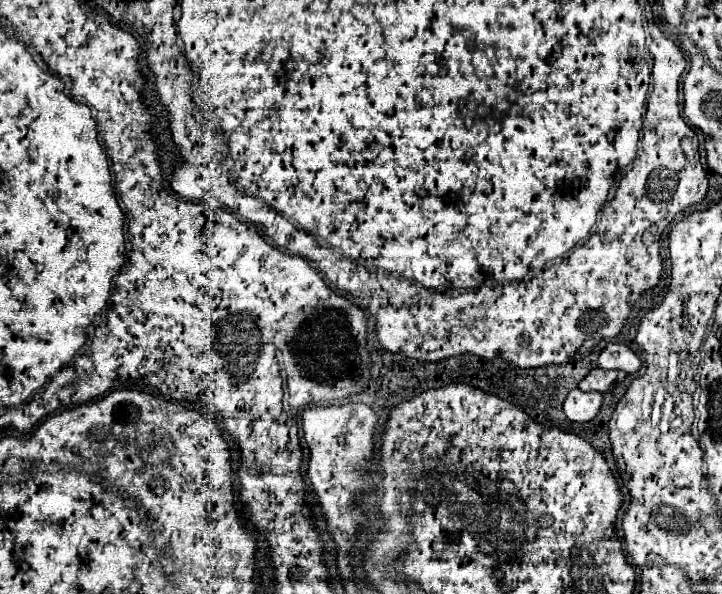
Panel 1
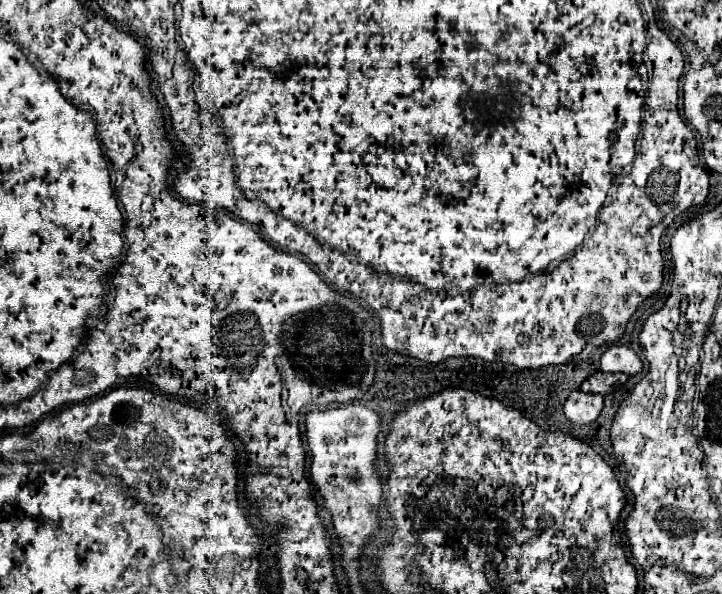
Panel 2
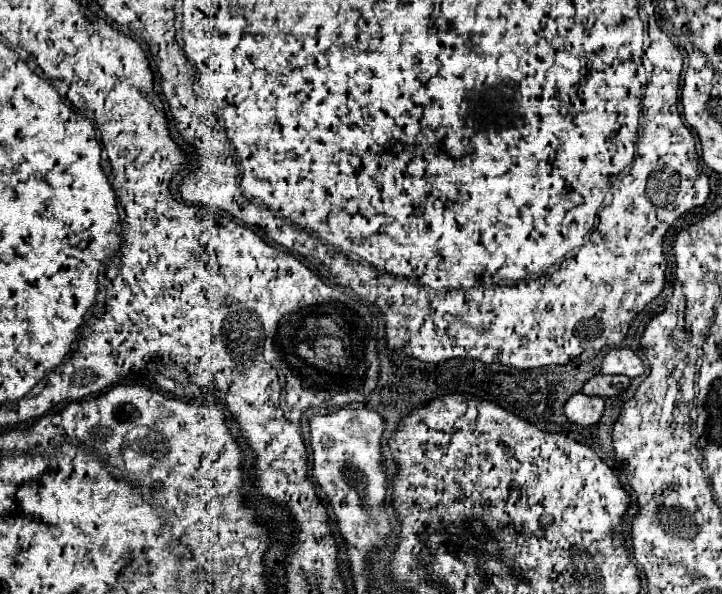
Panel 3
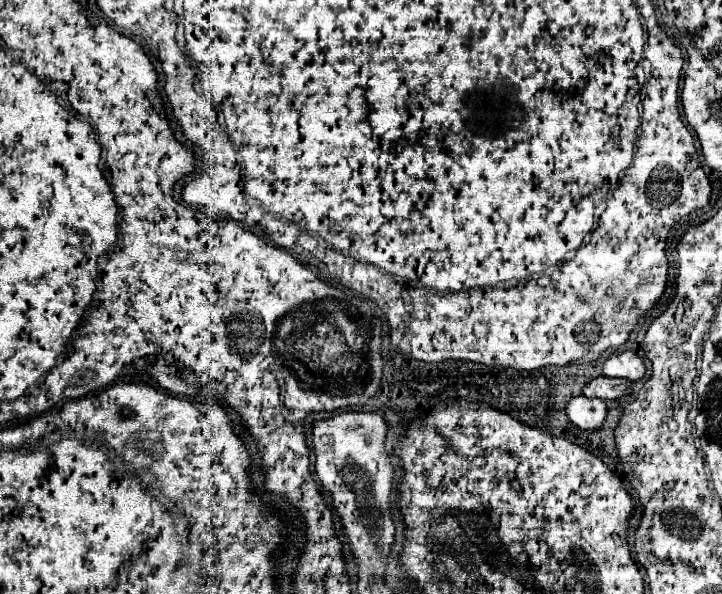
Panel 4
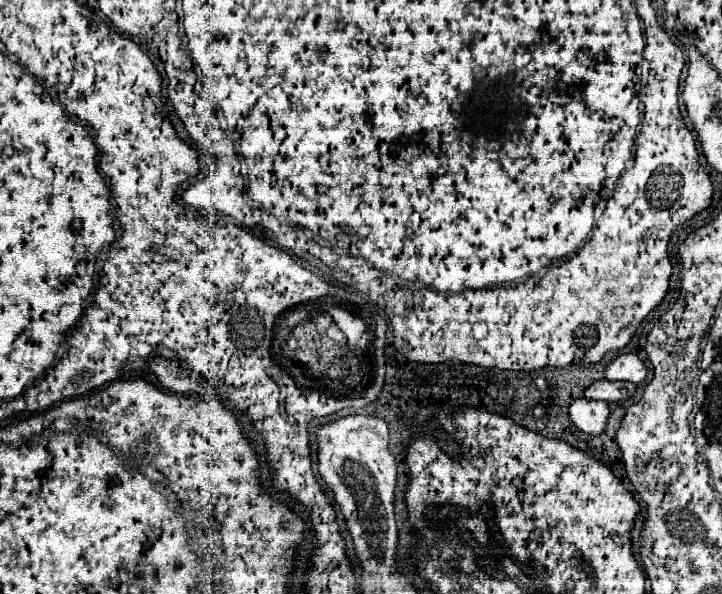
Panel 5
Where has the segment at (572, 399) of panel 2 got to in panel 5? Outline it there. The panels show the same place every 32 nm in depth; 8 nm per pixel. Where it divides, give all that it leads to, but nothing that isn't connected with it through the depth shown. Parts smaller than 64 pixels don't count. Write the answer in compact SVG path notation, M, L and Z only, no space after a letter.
M574 400L570 406L570 420L578 426L578 430L590 434L590 436L600 436L606 428L610 410L608 404L596 402L596 400Z

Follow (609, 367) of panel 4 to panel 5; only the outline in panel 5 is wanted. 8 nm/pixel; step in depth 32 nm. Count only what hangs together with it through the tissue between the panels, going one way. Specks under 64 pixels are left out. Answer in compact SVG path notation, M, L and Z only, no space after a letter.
M620 354L616 360L612 360L606 368L608 380L622 380L632 384L642 384L646 378L646 366L636 354Z

